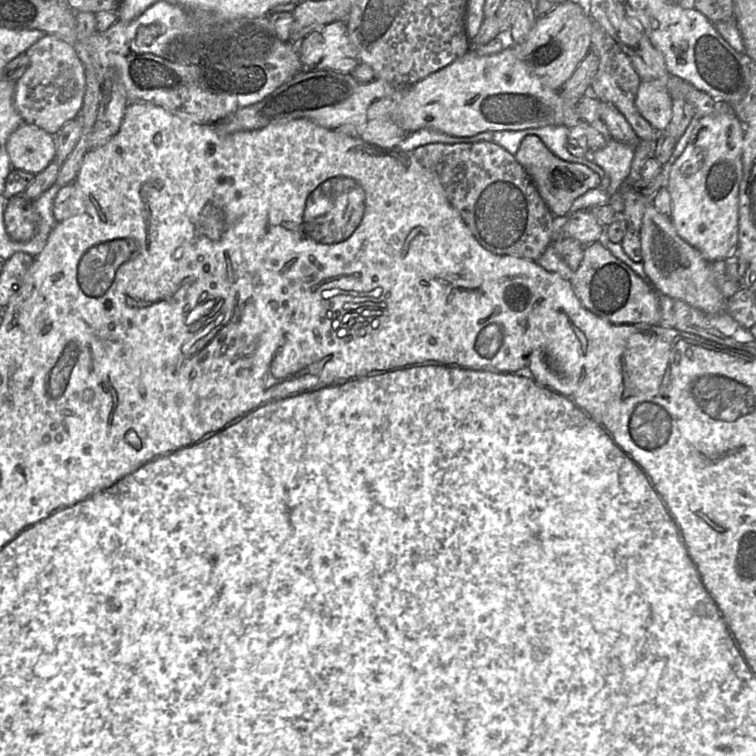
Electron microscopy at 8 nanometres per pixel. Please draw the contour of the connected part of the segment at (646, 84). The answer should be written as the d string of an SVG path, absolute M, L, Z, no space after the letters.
M641 80L635 104L640 114L658 132L666 129L670 124L673 100L662 81Z

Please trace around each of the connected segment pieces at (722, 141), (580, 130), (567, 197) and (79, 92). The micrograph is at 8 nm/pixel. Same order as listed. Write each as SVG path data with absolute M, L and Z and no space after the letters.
M734 112L702 117L670 171L667 189L672 200L671 221L675 230L711 263L726 260L738 248L744 134L744 124Z
M583 121L568 129L567 149L577 157L585 157L586 152L604 147L611 139L607 127L593 127Z
M535 135L526 136L522 140L514 157L530 176L541 198L555 217L566 215L575 199L601 184L599 175L593 170L582 164L558 158Z
M46 34L30 46L25 55L28 66L15 82L14 104L23 120L56 135L82 110L86 90L86 76L82 61L73 44Z

